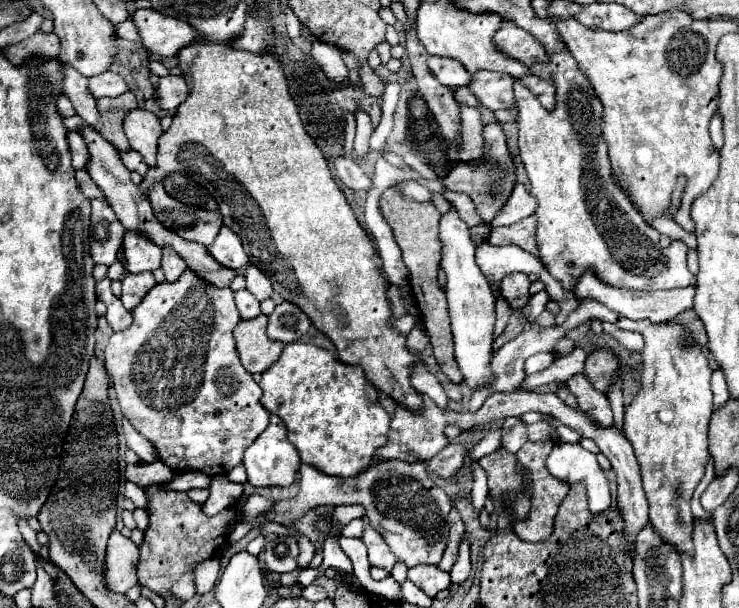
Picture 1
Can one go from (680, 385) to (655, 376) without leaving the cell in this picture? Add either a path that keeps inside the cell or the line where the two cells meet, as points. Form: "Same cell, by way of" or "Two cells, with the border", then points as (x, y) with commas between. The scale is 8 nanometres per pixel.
Same cell, by way of (668, 377)

